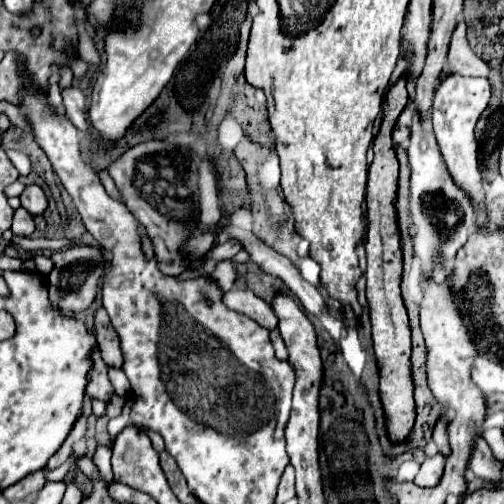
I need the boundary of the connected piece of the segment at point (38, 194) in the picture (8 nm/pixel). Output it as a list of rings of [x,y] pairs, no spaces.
[[[27,185],[19,199],[21,199],[21,207],[25,207],[33,217],[43,215],[47,211],[47,207],[49,207],[47,195],[39,185]]]

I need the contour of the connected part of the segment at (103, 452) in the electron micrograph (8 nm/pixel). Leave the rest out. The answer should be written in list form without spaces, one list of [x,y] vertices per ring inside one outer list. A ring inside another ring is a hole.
[[[99,445],[97,451],[95,451],[95,457],[93,457],[93,463],[97,465],[97,469],[99,469],[99,473],[101,473],[101,477],[105,481],[113,481],[113,473],[111,473],[109,459],[111,459],[111,449]]]

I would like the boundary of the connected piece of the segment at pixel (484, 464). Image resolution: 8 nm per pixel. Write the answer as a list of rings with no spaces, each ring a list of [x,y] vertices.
[[[483,437],[475,439],[475,449],[471,451],[471,459],[467,463],[471,471],[475,471],[477,477],[487,481],[499,481],[501,479],[501,461],[497,461],[485,443]]]

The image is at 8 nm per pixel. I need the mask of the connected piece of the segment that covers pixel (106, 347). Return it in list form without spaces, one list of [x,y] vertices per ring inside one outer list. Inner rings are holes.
[[[97,309],[95,313],[95,331],[99,339],[99,351],[103,355],[103,361],[107,367],[121,369],[123,367],[123,355],[121,355],[121,341],[117,331],[111,327],[109,315],[105,309]]]

